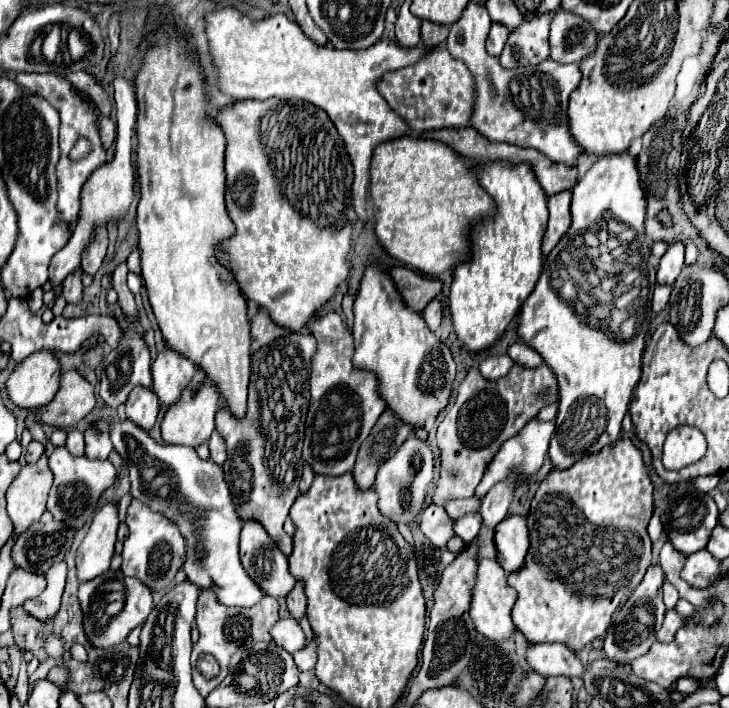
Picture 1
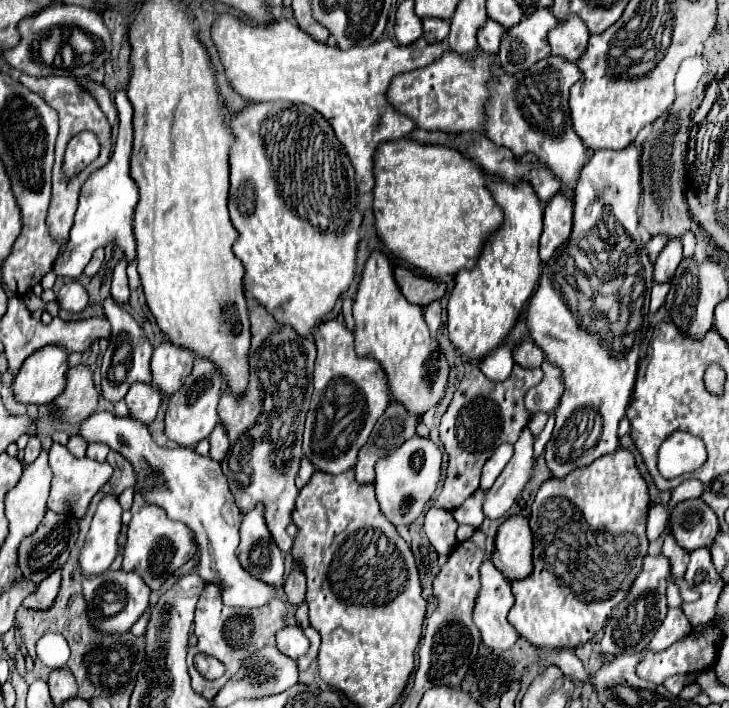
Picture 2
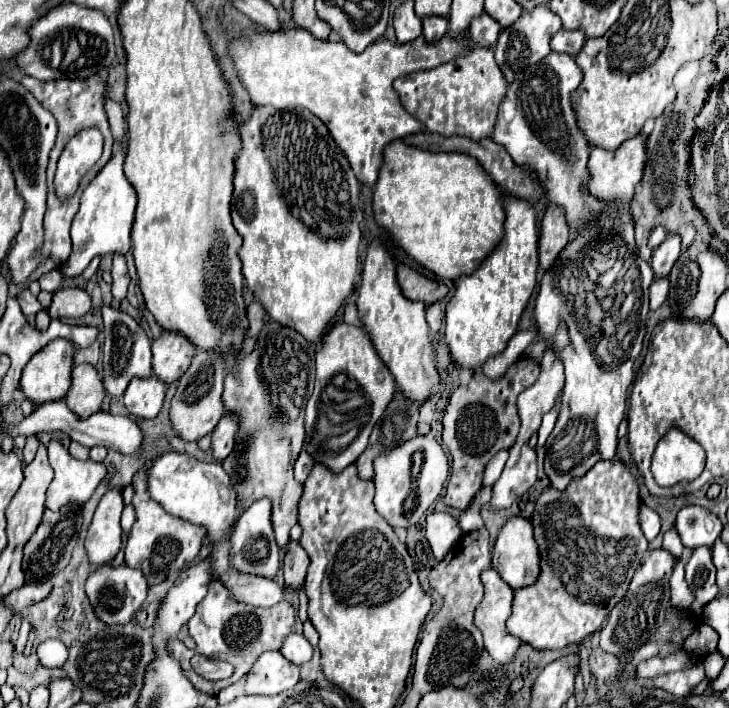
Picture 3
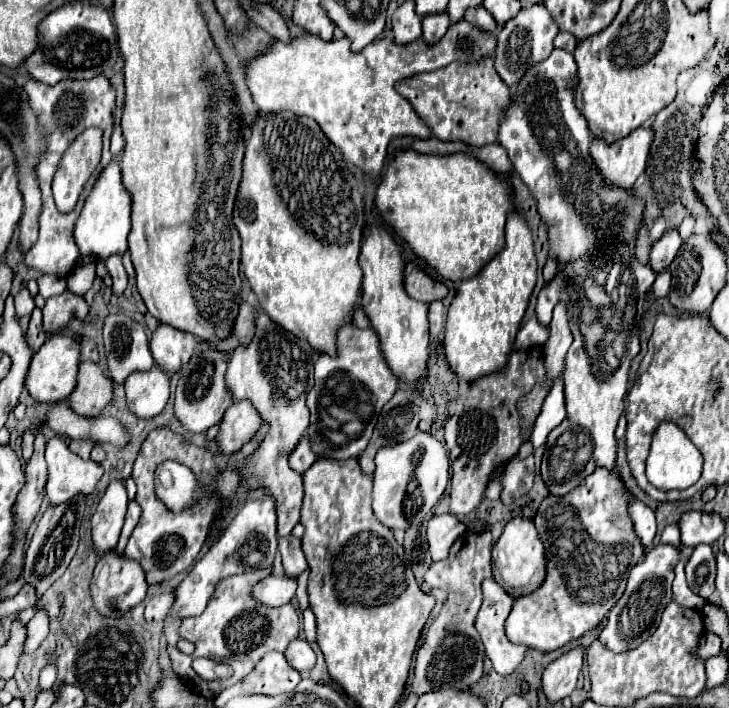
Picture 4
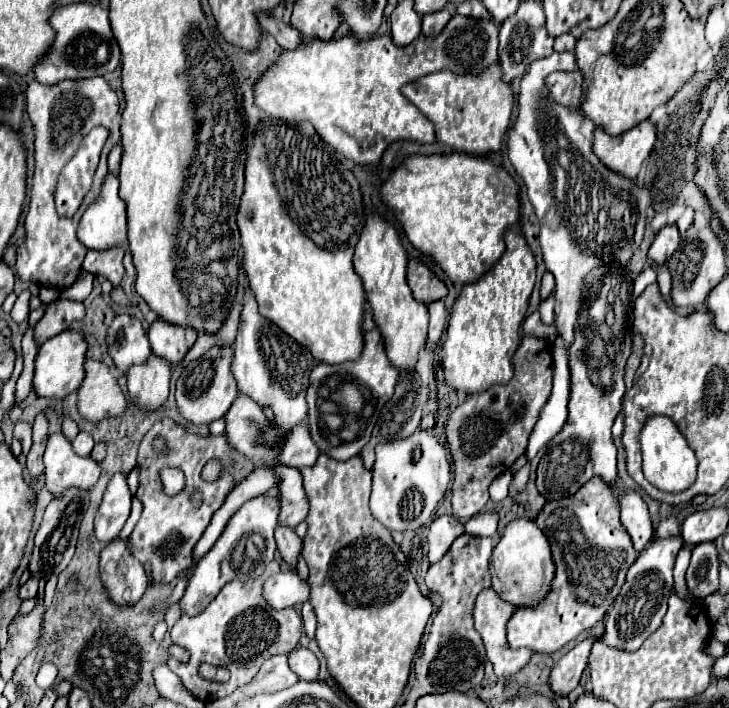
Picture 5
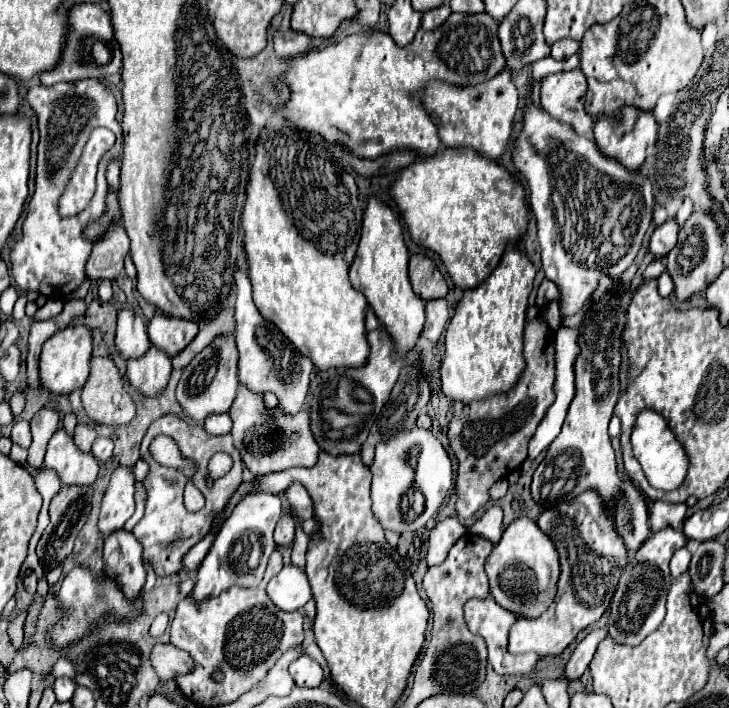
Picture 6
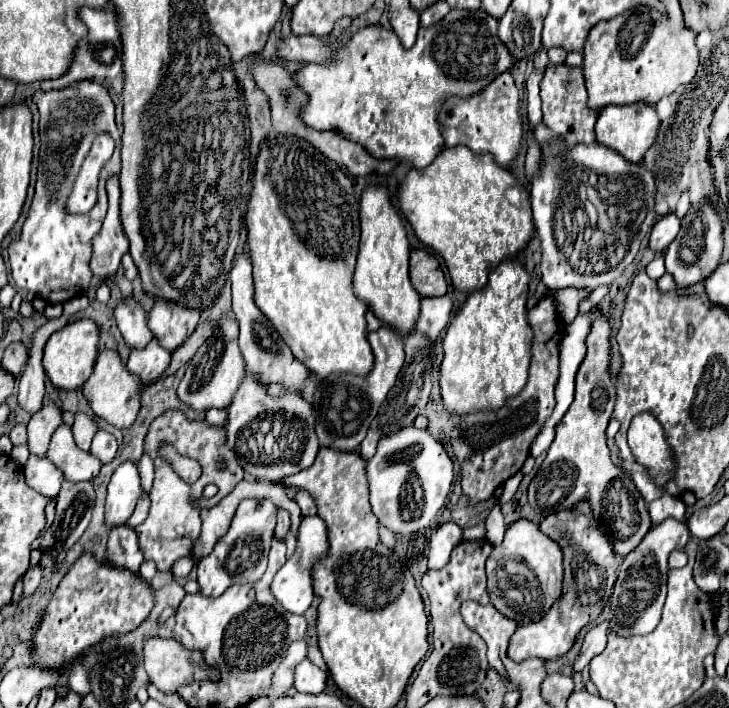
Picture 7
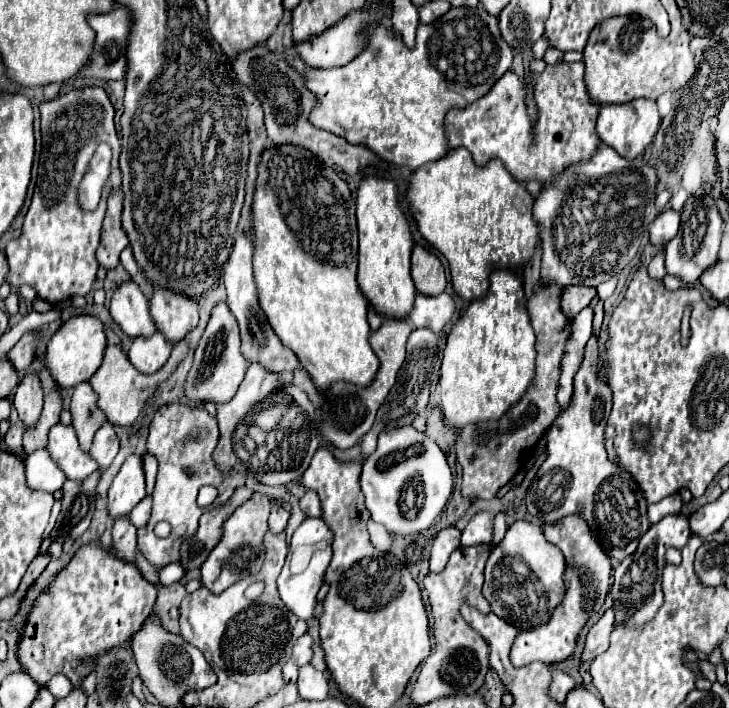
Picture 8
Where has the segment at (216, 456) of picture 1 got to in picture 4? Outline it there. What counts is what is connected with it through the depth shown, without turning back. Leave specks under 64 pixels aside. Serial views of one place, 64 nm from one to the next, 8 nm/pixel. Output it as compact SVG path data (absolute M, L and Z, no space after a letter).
M232 404L218 428L218 454L228 456L238 452L258 430L260 422L256 420L256 412L252 412L252 404Z

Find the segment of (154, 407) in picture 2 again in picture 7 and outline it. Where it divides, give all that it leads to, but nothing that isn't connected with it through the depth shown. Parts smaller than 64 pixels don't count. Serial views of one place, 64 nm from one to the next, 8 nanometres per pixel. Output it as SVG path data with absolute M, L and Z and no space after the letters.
M152 340L148 348L140 352L130 352L126 368L128 372L136 374L142 384L154 384L166 372L168 364L170 364L170 354L164 348L160 348L156 340Z

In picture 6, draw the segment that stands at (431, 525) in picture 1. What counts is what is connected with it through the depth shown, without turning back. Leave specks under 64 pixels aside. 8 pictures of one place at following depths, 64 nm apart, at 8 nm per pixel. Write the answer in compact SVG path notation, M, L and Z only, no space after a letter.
M444 518L436 522L436 526L430 530L428 538L428 566L436 566L446 560L452 544L466 534L466 528L456 518Z

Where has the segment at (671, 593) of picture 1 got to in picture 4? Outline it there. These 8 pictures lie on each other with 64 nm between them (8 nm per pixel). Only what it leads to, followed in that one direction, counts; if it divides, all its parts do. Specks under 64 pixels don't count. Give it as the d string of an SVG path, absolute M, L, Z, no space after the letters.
M682 558L678 564L676 564L676 578L674 578L674 584L672 584L672 592L674 592L674 602L676 604L682 604L684 608L702 608L704 600L698 598L686 584L686 576L684 576L684 566L686 566L686 558Z

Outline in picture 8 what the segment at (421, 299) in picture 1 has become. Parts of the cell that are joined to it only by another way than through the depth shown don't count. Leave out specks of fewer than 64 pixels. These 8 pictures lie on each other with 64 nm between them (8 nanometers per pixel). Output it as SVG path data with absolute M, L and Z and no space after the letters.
M414 246L412 250L412 280L416 290L424 296L438 296L446 286L442 262L422 246Z

